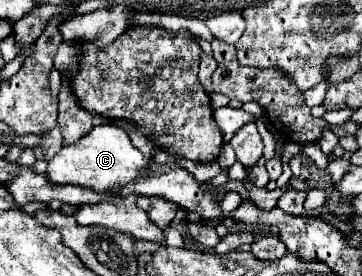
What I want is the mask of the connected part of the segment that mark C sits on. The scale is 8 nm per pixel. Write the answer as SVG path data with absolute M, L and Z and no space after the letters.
M99 125L93 127L87 135L83 135L79 141L67 145L63 143L61 151L47 161L47 179L51 183L61 183L61 185L81 185L81 187L89 187L89 189L97 189L97 191L105 191L111 189L113 185L127 185L129 181L133 181L139 173L141 167L151 165L153 159L145 157L139 149L135 149L131 145L129 135L113 125Z

